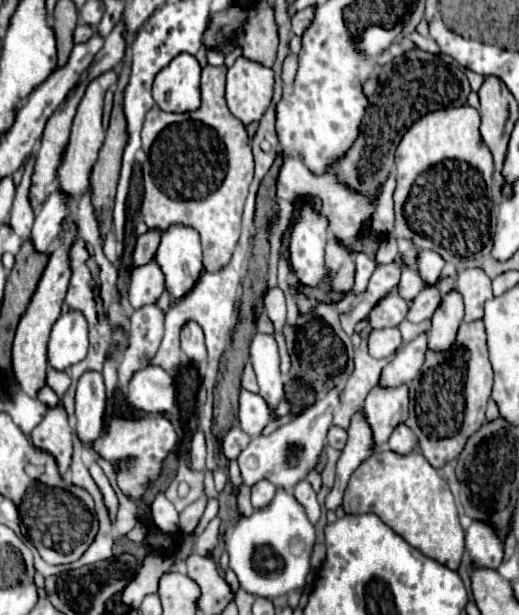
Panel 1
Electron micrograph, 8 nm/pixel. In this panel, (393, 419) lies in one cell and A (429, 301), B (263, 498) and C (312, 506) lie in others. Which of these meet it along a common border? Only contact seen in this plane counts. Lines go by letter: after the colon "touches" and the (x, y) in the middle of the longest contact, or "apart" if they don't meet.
A: apart
B: apart
C: apart

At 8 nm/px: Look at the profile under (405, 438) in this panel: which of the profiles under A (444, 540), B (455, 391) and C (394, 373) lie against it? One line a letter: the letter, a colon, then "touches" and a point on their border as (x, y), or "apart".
A: touches (400, 453)
B: touches (413, 433)
C: apart

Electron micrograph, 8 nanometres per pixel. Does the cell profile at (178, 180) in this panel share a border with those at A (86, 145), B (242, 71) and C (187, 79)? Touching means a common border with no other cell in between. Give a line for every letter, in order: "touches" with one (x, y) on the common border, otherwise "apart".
A: apart
B: touches (227, 104)
C: touches (186, 111)

